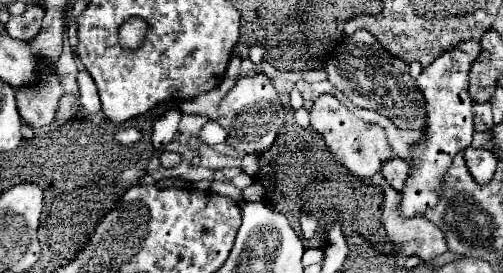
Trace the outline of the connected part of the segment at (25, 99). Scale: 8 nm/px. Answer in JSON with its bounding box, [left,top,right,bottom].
[16,71,62,129]

